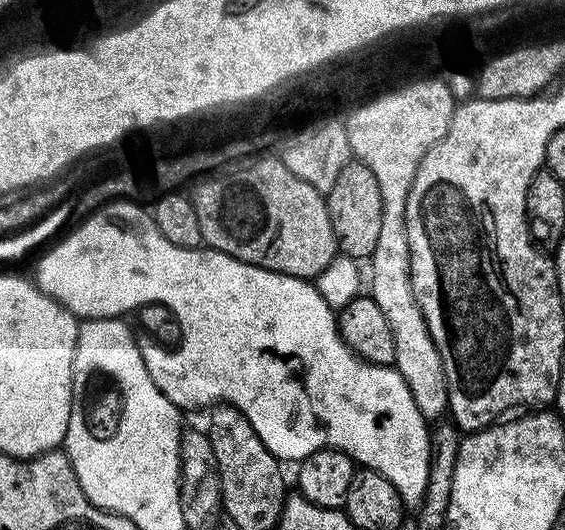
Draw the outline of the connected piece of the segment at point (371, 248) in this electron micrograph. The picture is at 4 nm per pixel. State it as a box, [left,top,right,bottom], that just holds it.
[325,160,384,260]

